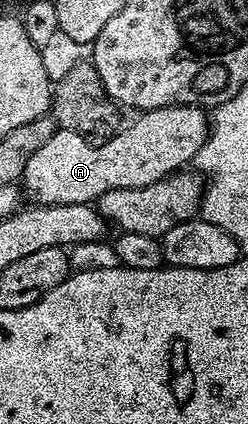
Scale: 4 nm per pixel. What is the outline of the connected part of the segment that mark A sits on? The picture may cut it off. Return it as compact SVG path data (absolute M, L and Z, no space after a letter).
M167 106L166 108L154 108L153 110L143 111L137 118L140 118L137 122L132 122L129 126L127 123L123 129L113 134L112 137L97 141L95 144L88 140L82 140L80 134L73 130L53 129L50 140L46 140L46 144L42 144L42 148L38 148L38 152L34 152L34 156L30 156L30 160L26 160L26 168L24 169L22 179L23 193L27 197L29 194L32 197L31 201L33 203L42 206L57 206L58 204L82 204L83 202L92 204L106 192L117 190L118 188L146 188L146 184L154 184L158 180L168 177L170 174L177 173L181 168L187 167L184 165L187 162L189 165L195 159L198 148L202 148L202 144L208 138L210 129L210 118L203 106Z

